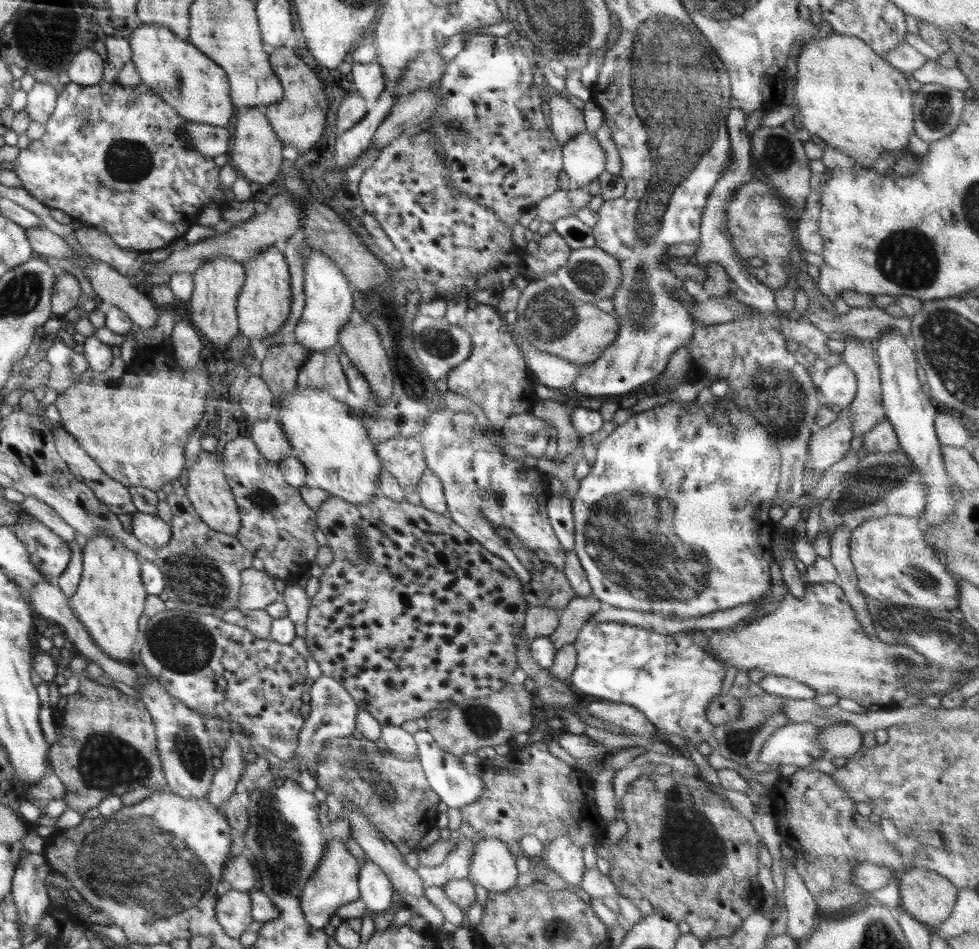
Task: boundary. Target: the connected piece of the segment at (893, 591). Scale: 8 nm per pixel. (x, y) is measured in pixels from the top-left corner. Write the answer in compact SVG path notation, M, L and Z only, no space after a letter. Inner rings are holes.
M887 514L882 518L872 518L863 522L860 526L851 530L851 537L849 538L849 554L851 555L851 561L854 565L857 574L857 585L862 592L871 596L872 599L880 600L883 603L892 603L902 605L906 607L920 607L927 610L957 610L959 608L959 594L960 589L957 580L948 572L948 568L942 561L941 557L935 552L930 545L925 542L924 531L922 531L922 525L919 516L902 516L901 514Z

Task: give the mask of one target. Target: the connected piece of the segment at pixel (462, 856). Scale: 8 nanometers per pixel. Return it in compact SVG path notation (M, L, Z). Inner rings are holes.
M470 839L457 841L457 845L438 866L420 865L415 871L426 886L442 886L454 879L468 878L475 842Z

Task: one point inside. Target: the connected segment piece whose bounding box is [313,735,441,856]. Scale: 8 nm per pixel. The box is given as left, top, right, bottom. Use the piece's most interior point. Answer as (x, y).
(392, 791)

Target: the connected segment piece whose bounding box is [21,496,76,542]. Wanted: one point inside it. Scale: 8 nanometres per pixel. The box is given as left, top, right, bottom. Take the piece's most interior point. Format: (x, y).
(43, 512)

